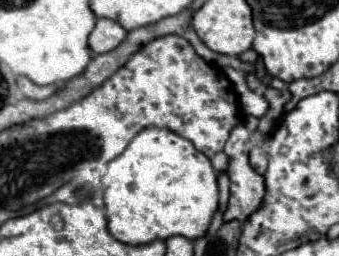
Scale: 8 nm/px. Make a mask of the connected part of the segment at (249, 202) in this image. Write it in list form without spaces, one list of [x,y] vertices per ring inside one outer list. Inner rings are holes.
[[[237,124],[225,144],[225,154],[229,158],[227,174],[231,178],[231,196],[227,210],[223,212],[223,222],[247,220],[249,214],[261,208],[265,198],[265,178],[251,168],[249,150],[249,130],[245,124]]]

